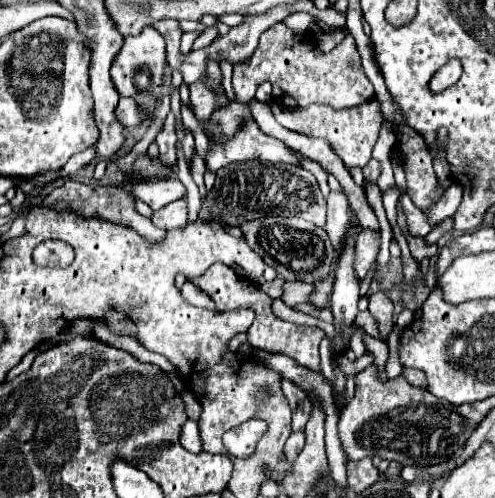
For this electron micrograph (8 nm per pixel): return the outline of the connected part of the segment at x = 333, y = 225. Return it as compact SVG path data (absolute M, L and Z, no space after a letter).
M329 193L325 231L327 231L335 251L337 251L337 247L341 247L341 239L345 239L347 229L349 229L349 203L347 203L347 197L343 193Z

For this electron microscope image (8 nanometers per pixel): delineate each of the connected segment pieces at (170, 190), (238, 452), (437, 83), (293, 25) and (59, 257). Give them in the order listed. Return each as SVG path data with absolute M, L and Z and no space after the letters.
M165 177L165 179L153 179L149 183L137 183L133 185L133 193L145 201L153 211L181 199L187 195L187 189L177 177Z
M252 419L247 423L241 423L239 427L227 431L227 451L235 457L249 457L255 453L257 441L267 431L267 424L258 419Z
M451 59L449 63L445 63L445 65L433 75L433 79L431 79L431 91L433 91L433 93L439 93L439 91L451 87L453 83L459 81L461 73L463 73L461 61Z
M305 12L294 13L286 17L283 23L296 33L305 33L312 23L312 16Z
M43 241L33 251L33 261L47 267L67 267L73 261L73 247L63 241Z

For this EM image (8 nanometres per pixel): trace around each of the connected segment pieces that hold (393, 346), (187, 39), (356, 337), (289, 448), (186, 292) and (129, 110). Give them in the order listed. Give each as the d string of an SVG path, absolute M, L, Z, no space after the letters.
M395 326L388 339L389 358L386 362L385 370L389 378L396 378L403 372L403 367L399 363L399 339L403 332L403 327Z
M199 23L199 27L195 29L193 32L183 33L181 38L181 46L180 49L182 53L189 53L191 51L192 44L194 43L194 40L201 34L203 31L205 31L207 27L203 25L203 23Z
M355 325L355 327L357 327L357 329L355 329L353 337L351 337L351 351L353 351L357 357L361 357L361 355L365 353L365 343L363 343L365 331L363 331L361 325Z
M293 431L291 437L287 439L287 445L285 445L287 461L295 461L297 455L301 453L303 445L305 445L305 431Z
M185 281L183 287L181 287L181 293L185 297L185 301L189 301L191 305L197 305L197 307L207 307L207 309L215 309L215 303L209 299L209 295L195 287L191 281Z
M125 97L119 101L119 107L117 107L117 117L119 121L125 125L125 127L133 127L133 125L139 125L147 119L149 113L143 109L143 107L137 107L137 101L133 97Z

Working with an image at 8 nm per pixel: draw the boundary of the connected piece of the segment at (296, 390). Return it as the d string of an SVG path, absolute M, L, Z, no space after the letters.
M283 379L283 393L285 393L285 397L289 399L289 405L291 405L291 409L297 409L299 401L301 401L301 399L307 399L305 391L303 391L301 387L297 387L295 383L287 381L287 379Z

